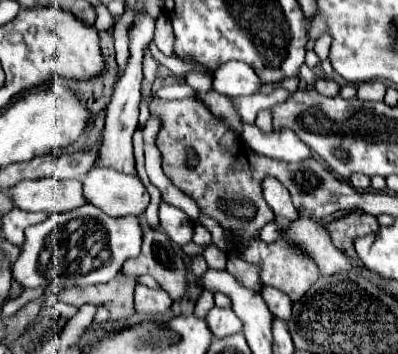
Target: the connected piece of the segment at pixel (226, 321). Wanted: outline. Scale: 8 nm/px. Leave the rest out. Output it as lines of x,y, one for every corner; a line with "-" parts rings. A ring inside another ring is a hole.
214,306
208,316
206,316
206,322
212,330
212,334
216,338
224,338
224,336
230,336
230,334
236,334
242,330
242,322
240,318
232,312
232,308
218,308

